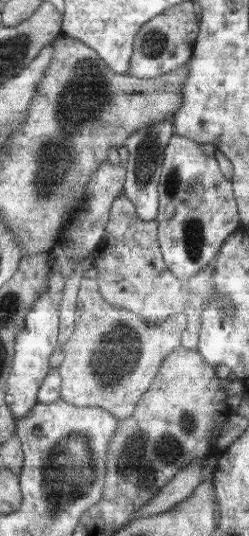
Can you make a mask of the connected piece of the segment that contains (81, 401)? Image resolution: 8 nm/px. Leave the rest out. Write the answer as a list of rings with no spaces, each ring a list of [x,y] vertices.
[[[89,277],[82,278],[76,305],[76,330],[65,345],[67,359],[59,367],[64,379],[63,398],[81,407],[105,407],[119,419],[127,419],[135,415],[135,409],[140,406],[135,405],[135,401],[143,400],[145,393],[153,389],[169,355],[183,345],[185,331],[189,329],[189,317],[182,313],[169,317],[164,322],[151,322],[136,311],[111,303],[101,291],[98,278]]]

